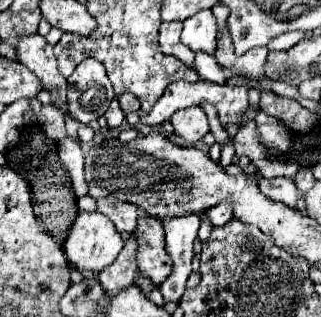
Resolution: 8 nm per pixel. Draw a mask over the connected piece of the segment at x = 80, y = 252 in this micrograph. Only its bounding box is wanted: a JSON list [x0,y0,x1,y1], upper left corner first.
[63,211,123,271]

